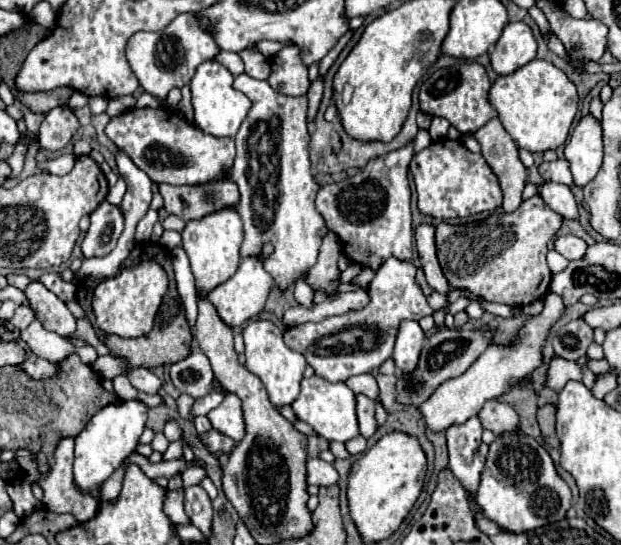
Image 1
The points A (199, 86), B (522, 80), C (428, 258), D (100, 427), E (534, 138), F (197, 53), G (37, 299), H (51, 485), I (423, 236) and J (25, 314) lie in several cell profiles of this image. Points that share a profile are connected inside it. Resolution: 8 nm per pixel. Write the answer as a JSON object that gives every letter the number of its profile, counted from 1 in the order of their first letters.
{"A":1,"B":2,"C":3,"D":4,"E":2,"F":5,"G":6,"H":7,"I":3,"J":8}

